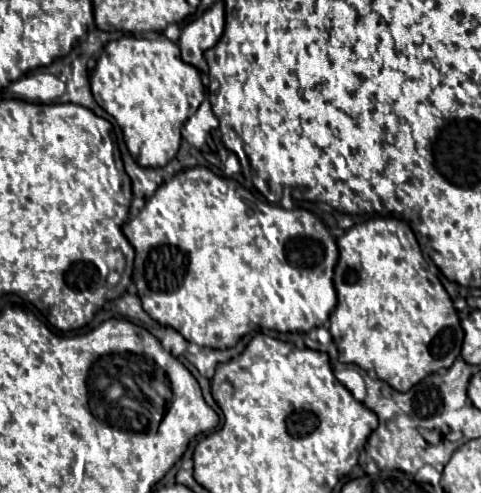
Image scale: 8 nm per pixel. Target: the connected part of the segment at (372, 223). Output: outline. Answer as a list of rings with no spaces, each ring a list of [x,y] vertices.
[[[373,218],[349,228],[339,240],[339,262],[335,266],[337,306],[329,318],[329,332],[339,348],[339,360],[357,364],[365,372],[385,380],[395,390],[409,390],[425,376],[449,368],[461,352],[463,328],[457,310],[439,278],[431,271],[432,262],[421,254],[411,226],[397,218]]]

